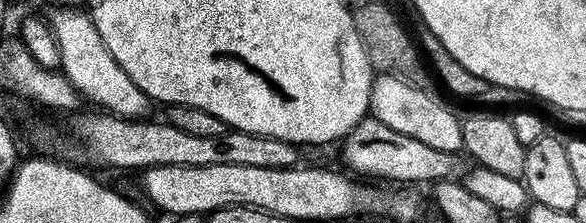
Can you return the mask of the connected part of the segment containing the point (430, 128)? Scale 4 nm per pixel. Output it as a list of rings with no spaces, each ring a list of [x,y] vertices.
[[[378,73],[373,79],[369,109],[372,117],[387,124],[387,128],[395,128],[395,132],[403,132],[403,136],[415,136],[415,140],[423,140],[423,144],[431,144],[431,148],[456,154],[462,149],[458,115],[453,115],[443,103],[435,99],[433,94],[415,88],[394,74]]]

